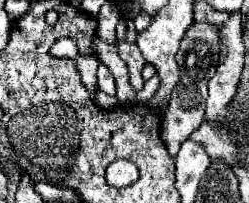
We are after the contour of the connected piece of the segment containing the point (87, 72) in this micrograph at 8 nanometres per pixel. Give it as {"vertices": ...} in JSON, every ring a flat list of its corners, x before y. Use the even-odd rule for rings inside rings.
{"vertices":[[79,55,79,57,75,57,75,63,77,63,77,67,79,67,81,81,83,81,83,85,87,87,87,91,89,91,89,95,91,95,91,99,93,99,95,89,97,89,95,73,97,73,99,61,97,61,97,57,93,57,93,55,89,55,89,57,81,57,81,55]]}

